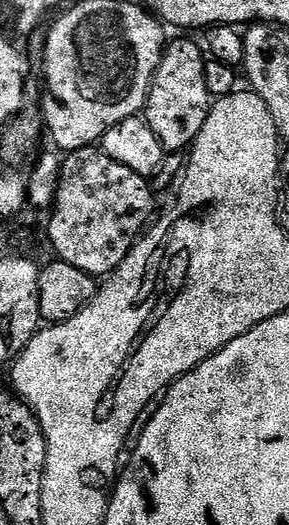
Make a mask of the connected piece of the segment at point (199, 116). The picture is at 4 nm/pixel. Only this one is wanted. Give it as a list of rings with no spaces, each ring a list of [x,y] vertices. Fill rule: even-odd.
[[[174,40],[162,49],[160,66],[154,75],[150,93],[146,99],[144,119],[152,126],[152,134],[160,138],[167,153],[189,149],[194,139],[204,130],[204,122],[210,113],[212,97],[204,86],[204,66],[207,57],[201,43],[194,40]]]

